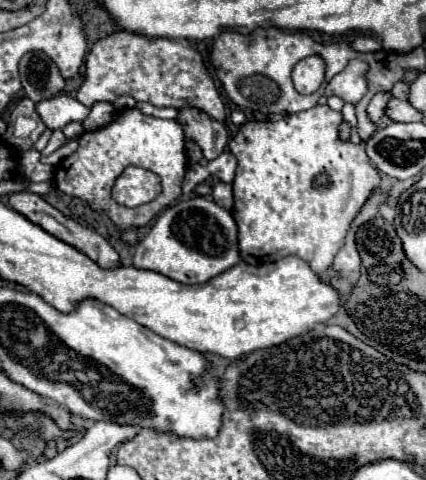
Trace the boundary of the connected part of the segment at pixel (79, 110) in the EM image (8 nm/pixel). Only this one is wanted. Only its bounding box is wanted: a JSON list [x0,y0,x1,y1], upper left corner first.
[35,93,89,129]

